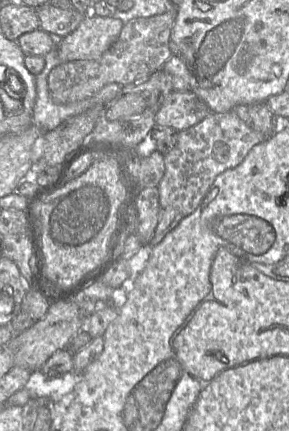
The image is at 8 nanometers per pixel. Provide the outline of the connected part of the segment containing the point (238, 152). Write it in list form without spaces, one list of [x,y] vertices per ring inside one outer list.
[[[234,111],[213,113],[196,125],[179,131],[174,147],[164,155],[165,173],[159,182],[159,218],[154,236],[148,247],[154,247],[162,241],[165,235],[173,230],[179,222],[190,215],[200,205],[215,178],[228,169],[237,167],[243,162],[251,148],[264,142],[270,135],[252,130],[239,118]]]

